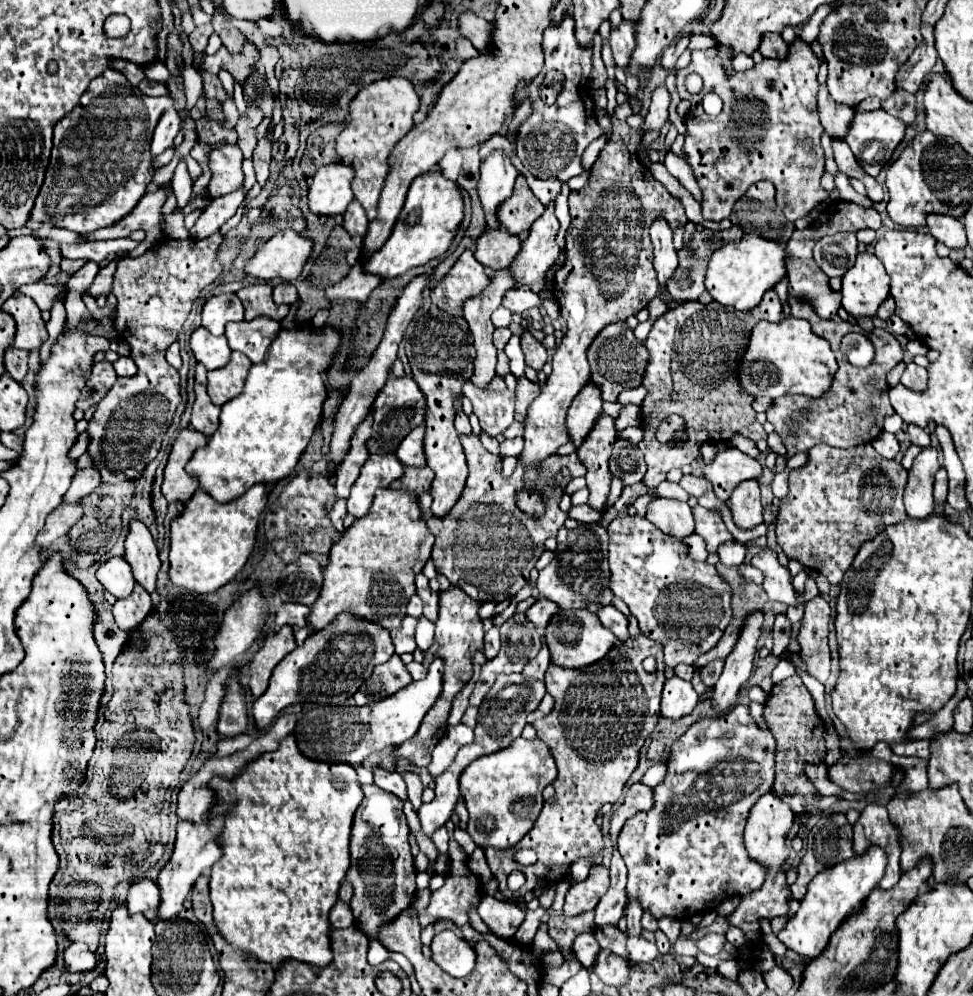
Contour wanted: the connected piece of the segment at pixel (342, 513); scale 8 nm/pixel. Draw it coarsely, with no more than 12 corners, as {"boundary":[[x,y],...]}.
{"boundary":[[338,499],[332,511],[332,523],[338,533],[344,533],[346,499]]}

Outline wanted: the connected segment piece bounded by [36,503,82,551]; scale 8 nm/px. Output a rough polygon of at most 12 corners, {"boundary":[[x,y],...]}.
{"boundary":[[60,503],[36,537],[40,551],[82,517],[80,503]]}

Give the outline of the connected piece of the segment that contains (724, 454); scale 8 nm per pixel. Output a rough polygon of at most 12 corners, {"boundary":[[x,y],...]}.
{"boundary":[[730,447],[702,465],[720,501],[734,487],[758,479],[762,467]]}

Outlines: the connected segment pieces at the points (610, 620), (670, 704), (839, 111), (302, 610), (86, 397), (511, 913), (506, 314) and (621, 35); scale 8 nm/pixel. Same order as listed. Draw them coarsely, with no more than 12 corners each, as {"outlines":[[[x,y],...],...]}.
{"outlines":[[[614,605],[600,607],[600,623],[628,639],[628,621]],[[670,677],[662,691],[662,717],[692,713],[698,693],[690,681]],[[826,85],[818,91],[818,115],[830,137],[844,137],[854,109],[838,105]],[[282,603],[274,625],[306,627],[306,605]],[[108,361],[94,363],[76,407],[86,411],[114,385]],[[486,895],[478,915],[502,939],[512,939],[524,921],[518,905]],[[500,306],[491,316],[496,328],[508,327],[512,313]],[[634,23],[610,31],[616,65],[626,71],[634,49]]]}

